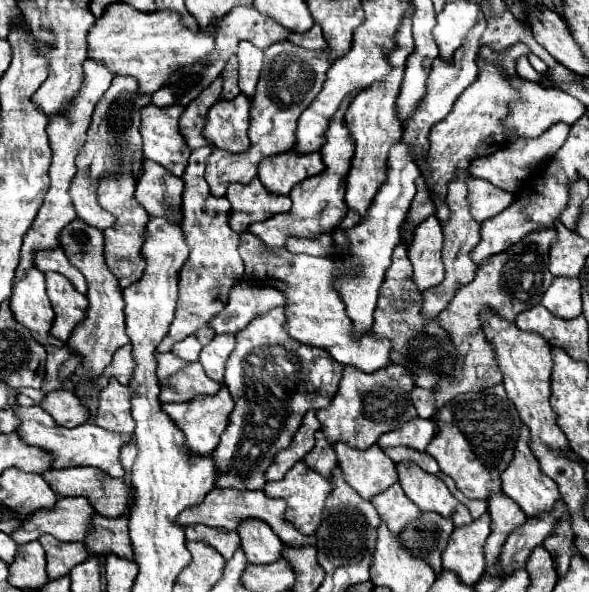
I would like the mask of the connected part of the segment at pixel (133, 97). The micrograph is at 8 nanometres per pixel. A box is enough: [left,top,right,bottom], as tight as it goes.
[70,75,150,231]

